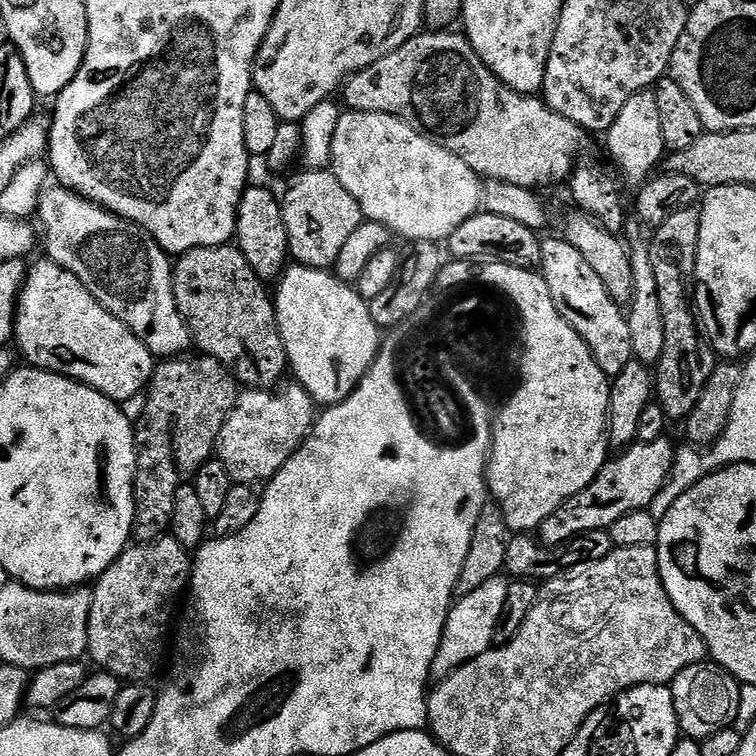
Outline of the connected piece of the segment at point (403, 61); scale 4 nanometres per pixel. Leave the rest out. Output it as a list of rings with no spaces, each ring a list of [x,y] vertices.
[[[424,30],[410,37],[386,58],[352,73],[342,85],[343,94],[343,103],[351,111],[397,116],[430,142],[458,154],[477,176],[533,190],[540,190],[543,184],[567,181],[578,163],[576,152],[583,150],[586,139],[584,129],[550,110],[539,95],[523,96],[503,84],[478,58],[468,37],[456,30]]]

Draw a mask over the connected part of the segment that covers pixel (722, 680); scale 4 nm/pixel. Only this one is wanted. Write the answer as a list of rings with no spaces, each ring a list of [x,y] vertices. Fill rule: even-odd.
[[[701,662],[686,666],[672,679],[674,710],[678,714],[680,731],[689,740],[704,740],[718,730],[733,727],[738,714],[740,684],[724,668],[715,662]]]

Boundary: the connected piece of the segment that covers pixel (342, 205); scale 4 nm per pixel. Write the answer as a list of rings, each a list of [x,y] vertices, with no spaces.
[[[303,170],[292,180],[288,193],[283,193],[284,221],[291,259],[308,268],[335,269],[342,246],[358,230],[365,218],[350,190],[338,182],[331,170]]]

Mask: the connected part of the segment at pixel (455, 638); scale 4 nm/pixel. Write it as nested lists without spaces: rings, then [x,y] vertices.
[[[498,575],[490,578],[490,582],[482,582],[478,590],[459,597],[453,603],[446,618],[446,626],[442,630],[442,642],[438,642],[438,654],[434,654],[431,675],[433,681],[445,680],[453,670],[486,654],[494,647],[495,626],[502,615],[508,585],[509,581],[503,575]]]

